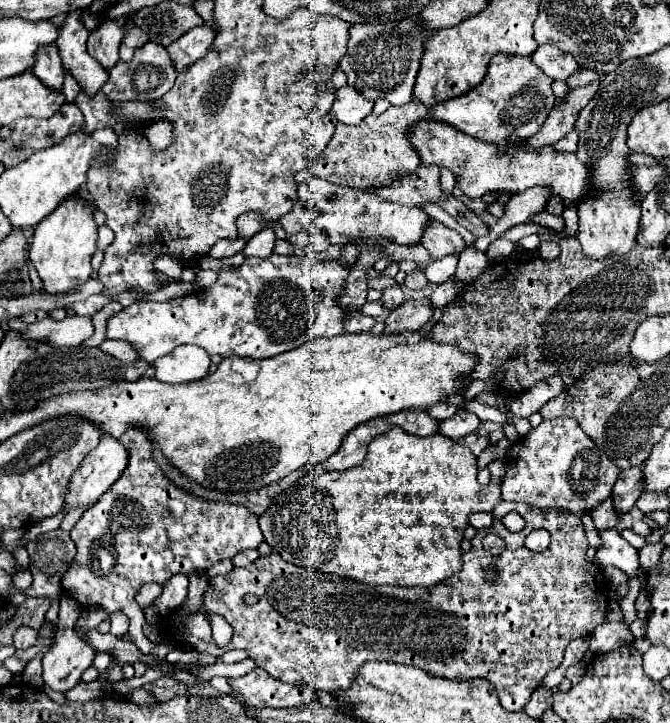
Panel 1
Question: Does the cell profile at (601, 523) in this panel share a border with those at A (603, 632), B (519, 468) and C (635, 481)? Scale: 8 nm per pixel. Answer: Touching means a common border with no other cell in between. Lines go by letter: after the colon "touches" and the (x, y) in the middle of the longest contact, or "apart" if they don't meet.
A: apart
B: touches (600, 502)
C: touches (614, 507)

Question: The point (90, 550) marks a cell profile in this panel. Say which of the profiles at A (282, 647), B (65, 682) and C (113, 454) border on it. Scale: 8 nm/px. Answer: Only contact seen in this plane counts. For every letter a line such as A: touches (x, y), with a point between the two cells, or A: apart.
A: touches (171, 640)
B: touches (74, 598)
C: touches (119, 477)

